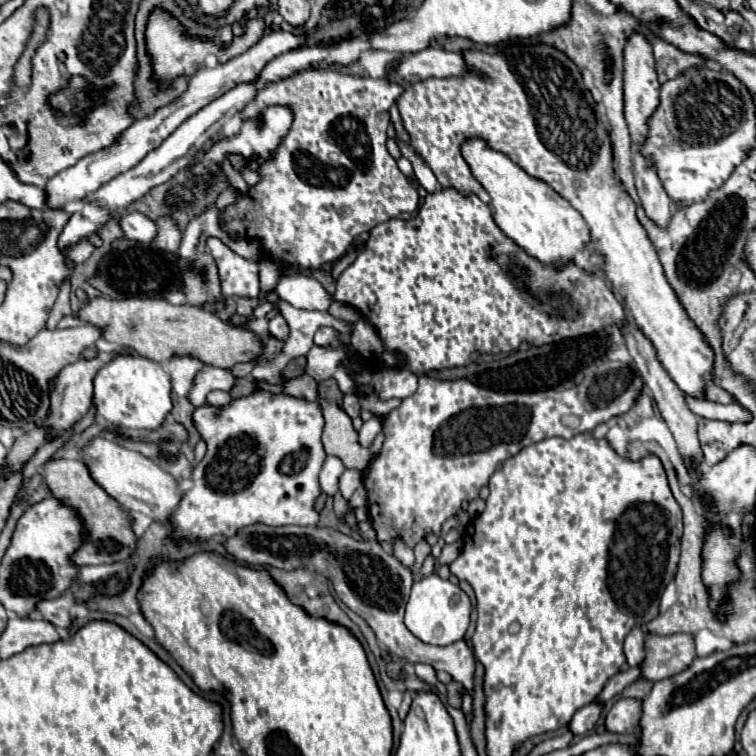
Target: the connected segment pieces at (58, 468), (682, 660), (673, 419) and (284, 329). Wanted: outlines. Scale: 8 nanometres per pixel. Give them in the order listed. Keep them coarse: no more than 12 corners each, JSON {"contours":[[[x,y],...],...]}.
{"contours":[[[50,460],[44,482],[74,506],[88,540],[74,564],[124,562],[132,518],[82,460]],[[646,634],[642,676],[662,680],[696,658],[692,634]],[[626,318],[626,346],[676,438],[678,452],[702,452],[698,420],[662,368],[652,342]],[[278,314],[270,320],[268,332],[288,338],[288,324]]]}

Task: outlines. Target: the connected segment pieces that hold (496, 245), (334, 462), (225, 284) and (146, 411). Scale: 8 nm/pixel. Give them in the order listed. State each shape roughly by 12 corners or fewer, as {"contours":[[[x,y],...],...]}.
{"contours":[[[478,196],[370,232],[332,300],[416,376],[624,324]],[[328,455],[320,472],[322,492],[334,496],[345,467]],[[216,237],[206,248],[218,264],[224,310],[230,296],[258,298],[258,264],[238,256]],[[120,354],[94,378],[96,412],[134,430],[172,410],[172,378]]]}

